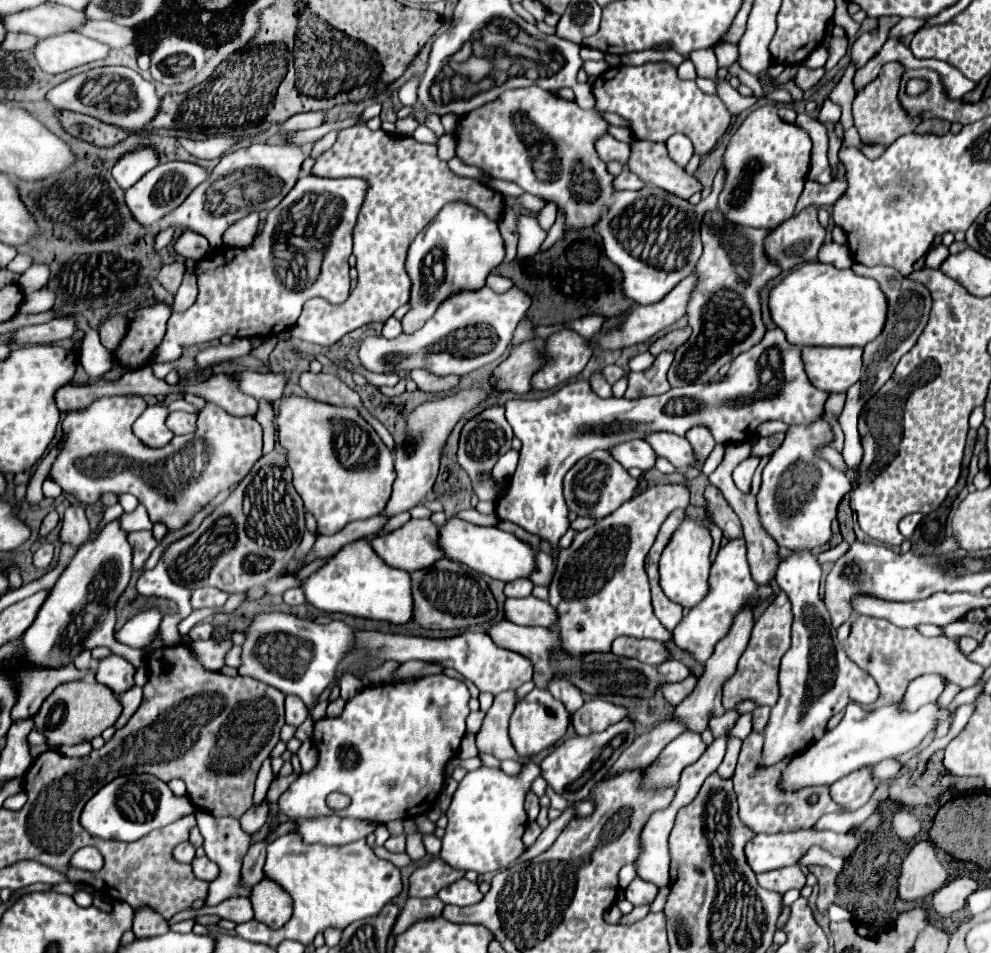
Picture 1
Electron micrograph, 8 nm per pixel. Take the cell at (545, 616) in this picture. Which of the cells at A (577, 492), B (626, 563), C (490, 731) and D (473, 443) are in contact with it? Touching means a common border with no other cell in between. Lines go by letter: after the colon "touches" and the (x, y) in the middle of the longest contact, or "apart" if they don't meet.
A: apart
B: touches (556, 612)
C: apart
D: apart

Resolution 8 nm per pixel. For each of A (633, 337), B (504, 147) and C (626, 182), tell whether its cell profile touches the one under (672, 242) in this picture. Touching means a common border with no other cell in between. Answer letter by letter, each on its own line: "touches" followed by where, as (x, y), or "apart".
A: touches (666, 294)
B: touches (607, 209)
C: touches (632, 190)

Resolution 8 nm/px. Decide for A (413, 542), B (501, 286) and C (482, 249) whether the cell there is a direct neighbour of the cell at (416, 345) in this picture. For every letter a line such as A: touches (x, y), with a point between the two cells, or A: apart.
A: apart
B: touches (496, 292)
C: touches (441, 306)

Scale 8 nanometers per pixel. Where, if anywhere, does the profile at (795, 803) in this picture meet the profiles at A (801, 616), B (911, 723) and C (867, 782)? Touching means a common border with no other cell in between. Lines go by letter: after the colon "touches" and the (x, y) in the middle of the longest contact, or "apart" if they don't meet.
A: touches (777, 761)
B: touches (801, 787)
C: touches (836, 800)

